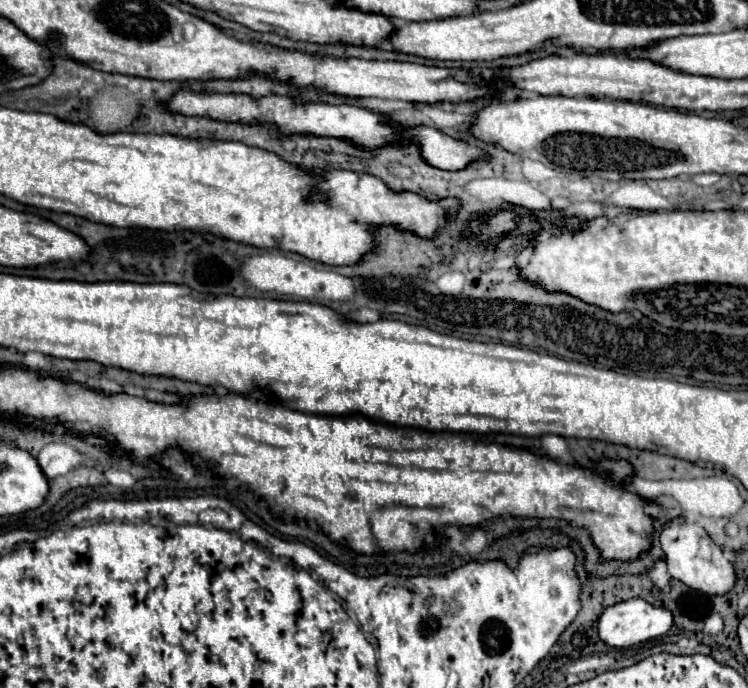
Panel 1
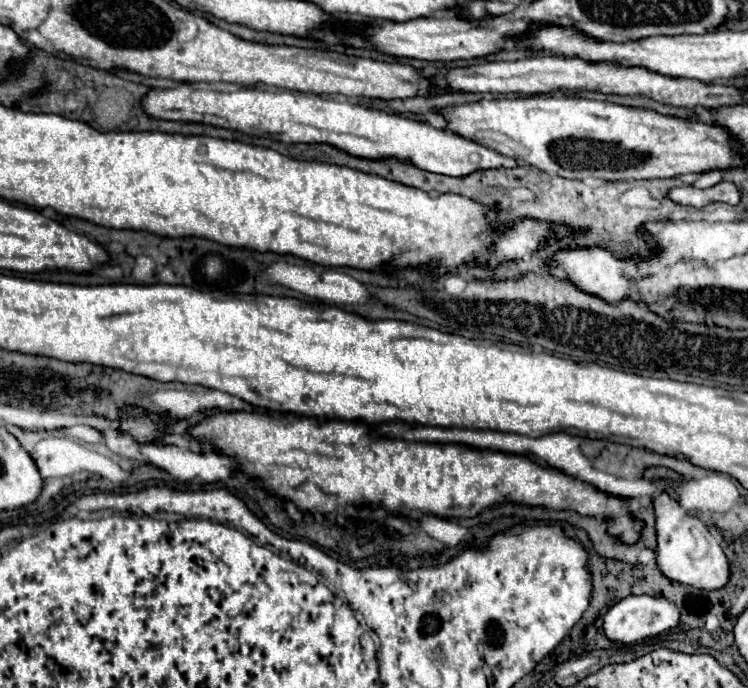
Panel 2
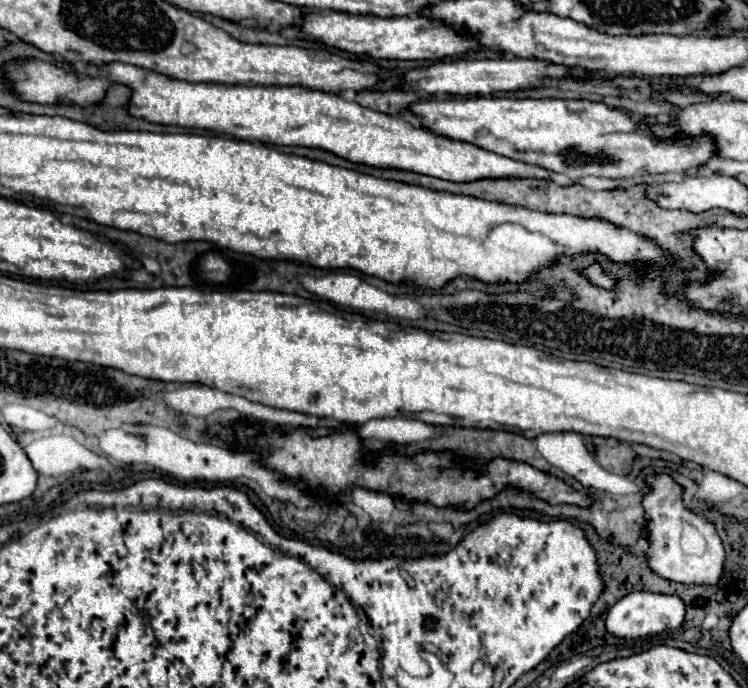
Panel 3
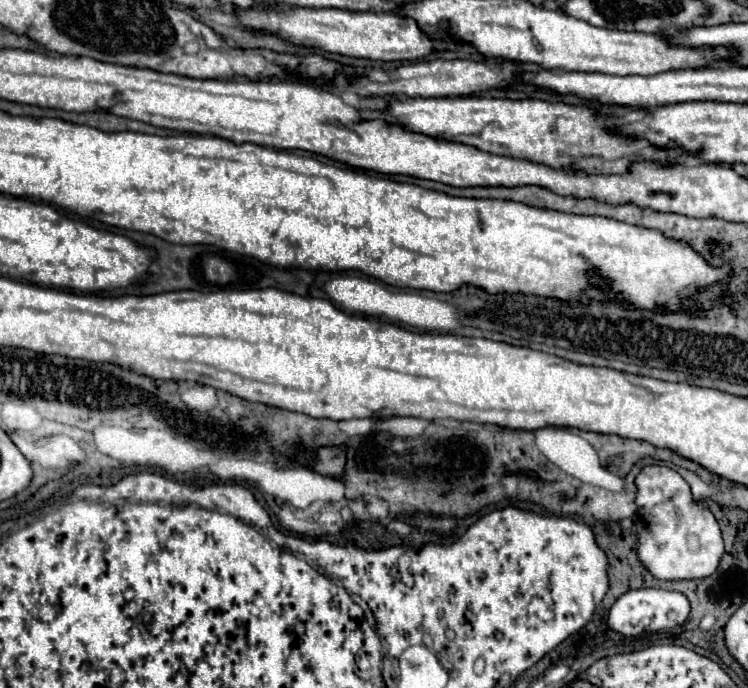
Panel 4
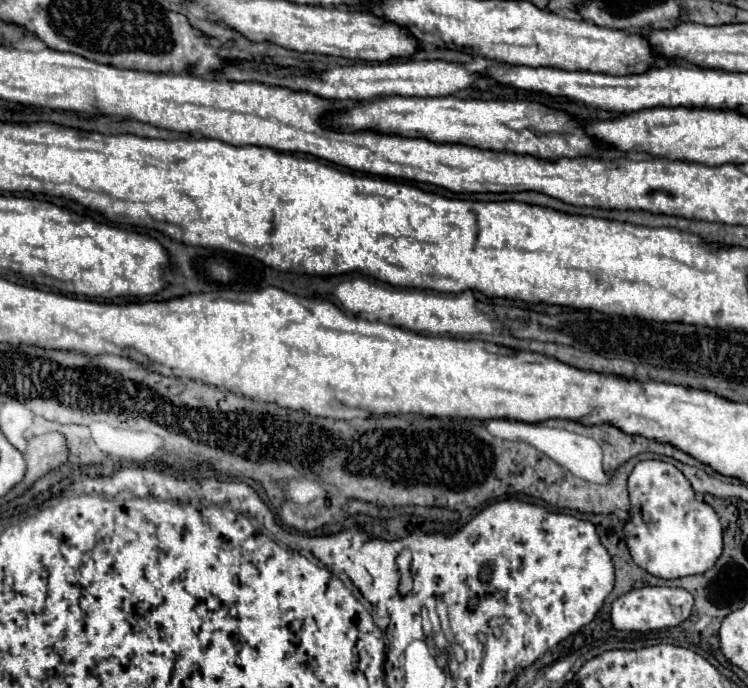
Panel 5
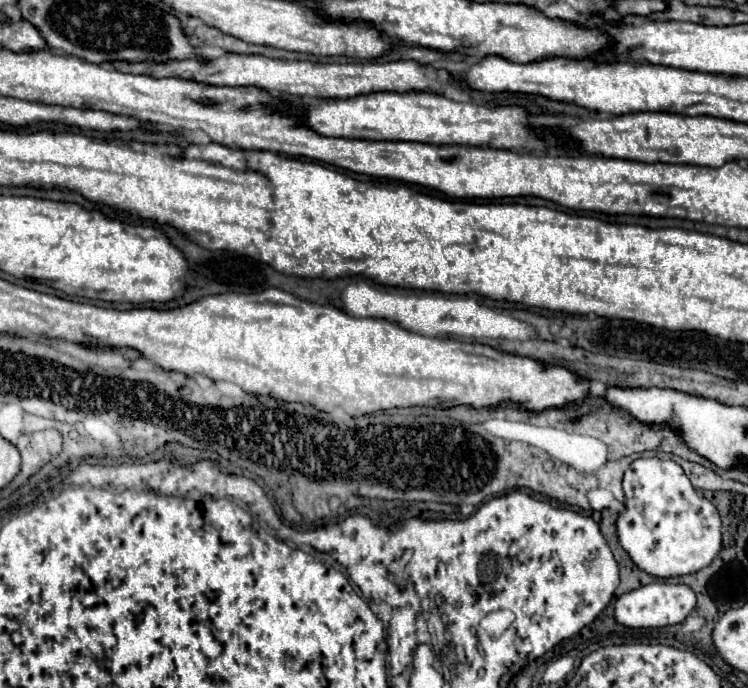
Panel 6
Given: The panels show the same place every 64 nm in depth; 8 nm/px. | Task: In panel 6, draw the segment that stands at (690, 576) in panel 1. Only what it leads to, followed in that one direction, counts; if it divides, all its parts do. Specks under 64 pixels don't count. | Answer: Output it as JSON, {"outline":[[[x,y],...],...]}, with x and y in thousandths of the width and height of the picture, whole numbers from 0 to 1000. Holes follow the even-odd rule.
{"outline":[[[853,666],[834,689],[837,741],[826,750],[826,782],[848,820],[877,837],[904,840],[952,820],[965,797],[965,762],[957,738],[928,712],[914,683],[898,669]]]}

